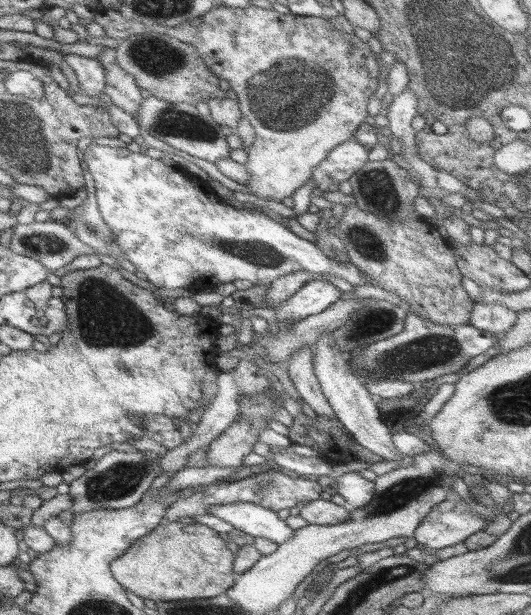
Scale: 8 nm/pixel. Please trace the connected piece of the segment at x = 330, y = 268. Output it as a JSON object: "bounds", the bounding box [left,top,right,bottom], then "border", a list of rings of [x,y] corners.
{"bounds":[81,143,369,292],"border":[[[92,143],[81,153],[90,176],[94,179],[98,210],[113,232],[126,259],[145,274],[145,285],[150,288],[192,289],[210,292],[224,282],[248,280],[252,285],[266,286],[276,278],[290,272],[308,272],[316,276],[334,276],[350,282],[352,286],[369,284],[364,275],[351,263],[340,263],[320,250],[320,247],[290,231],[262,210],[243,206],[234,208],[216,193],[183,169],[167,166],[161,160],[150,158],[144,152],[132,152],[126,147],[110,147]]]}

